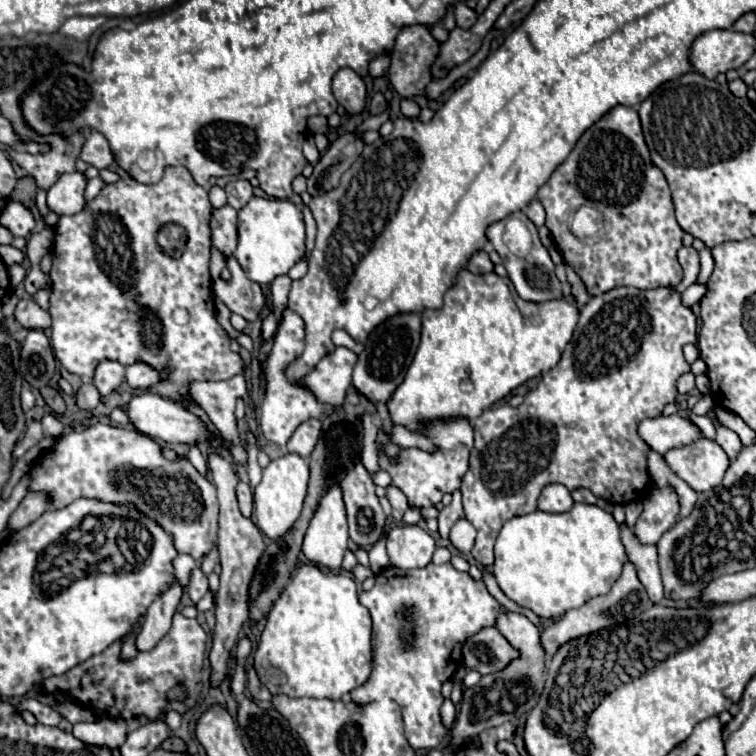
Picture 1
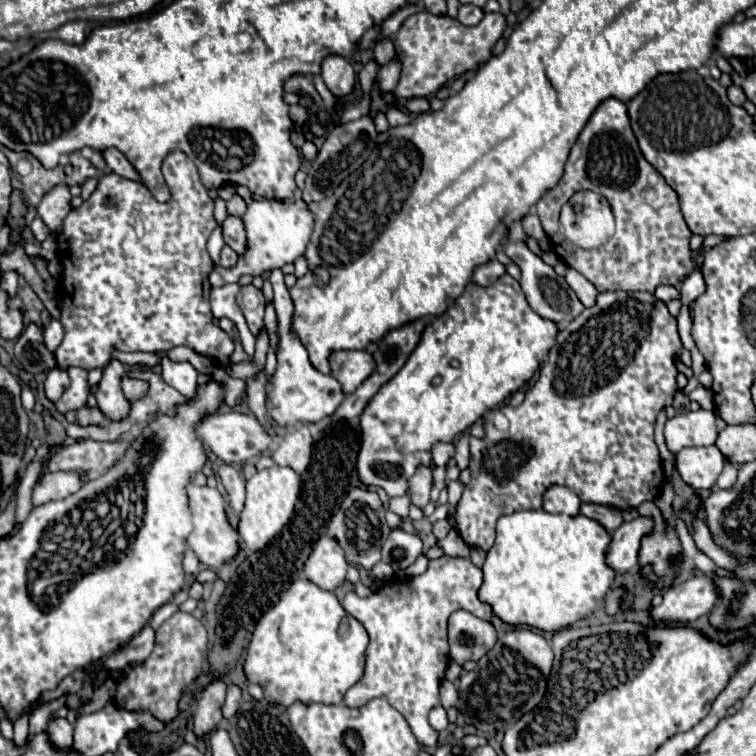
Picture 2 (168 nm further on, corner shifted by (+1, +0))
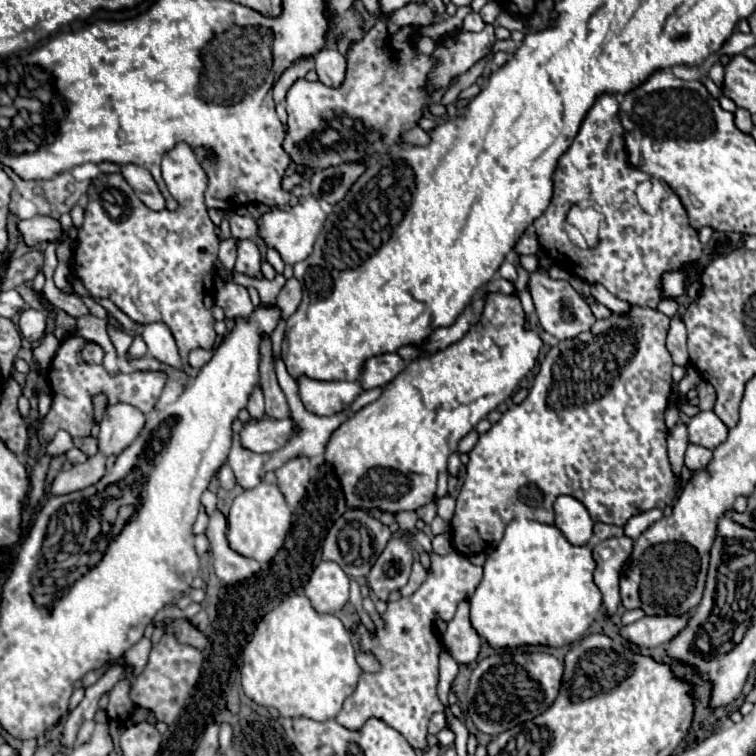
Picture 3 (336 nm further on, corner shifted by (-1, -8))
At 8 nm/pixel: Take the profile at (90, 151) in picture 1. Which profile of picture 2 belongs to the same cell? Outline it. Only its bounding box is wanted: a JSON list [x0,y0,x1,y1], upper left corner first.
[102,148,138,180]

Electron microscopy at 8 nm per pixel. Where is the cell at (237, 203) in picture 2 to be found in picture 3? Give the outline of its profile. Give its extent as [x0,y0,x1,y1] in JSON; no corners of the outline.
[230,214,258,240]

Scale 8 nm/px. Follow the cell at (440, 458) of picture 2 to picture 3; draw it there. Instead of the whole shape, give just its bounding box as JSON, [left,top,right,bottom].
[458,430,478,454]

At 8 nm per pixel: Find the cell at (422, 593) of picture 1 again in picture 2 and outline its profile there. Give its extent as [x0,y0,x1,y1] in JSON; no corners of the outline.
[342,556,494,748]

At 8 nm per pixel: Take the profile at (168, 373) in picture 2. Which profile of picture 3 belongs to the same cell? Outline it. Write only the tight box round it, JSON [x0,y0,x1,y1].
[142,322,182,368]

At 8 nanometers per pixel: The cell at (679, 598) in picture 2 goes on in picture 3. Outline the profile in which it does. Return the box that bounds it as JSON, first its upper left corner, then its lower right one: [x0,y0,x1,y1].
[620,616,688,648]

